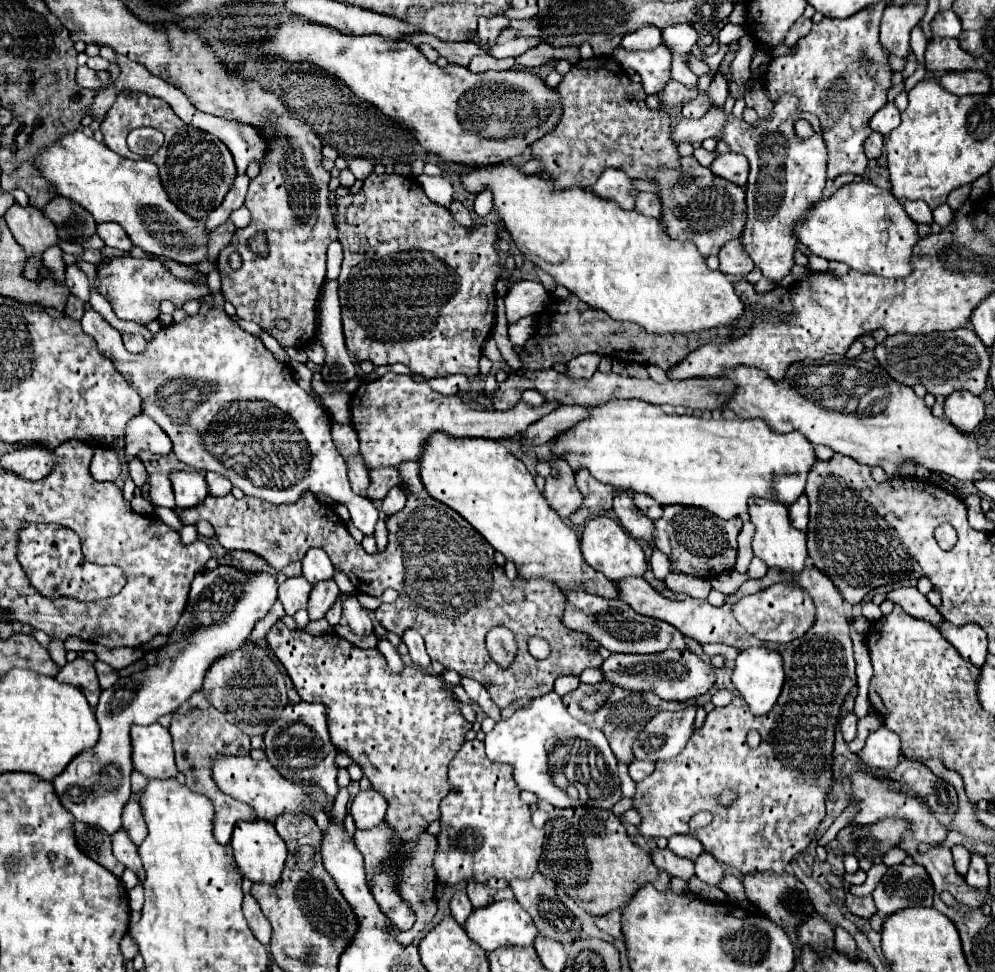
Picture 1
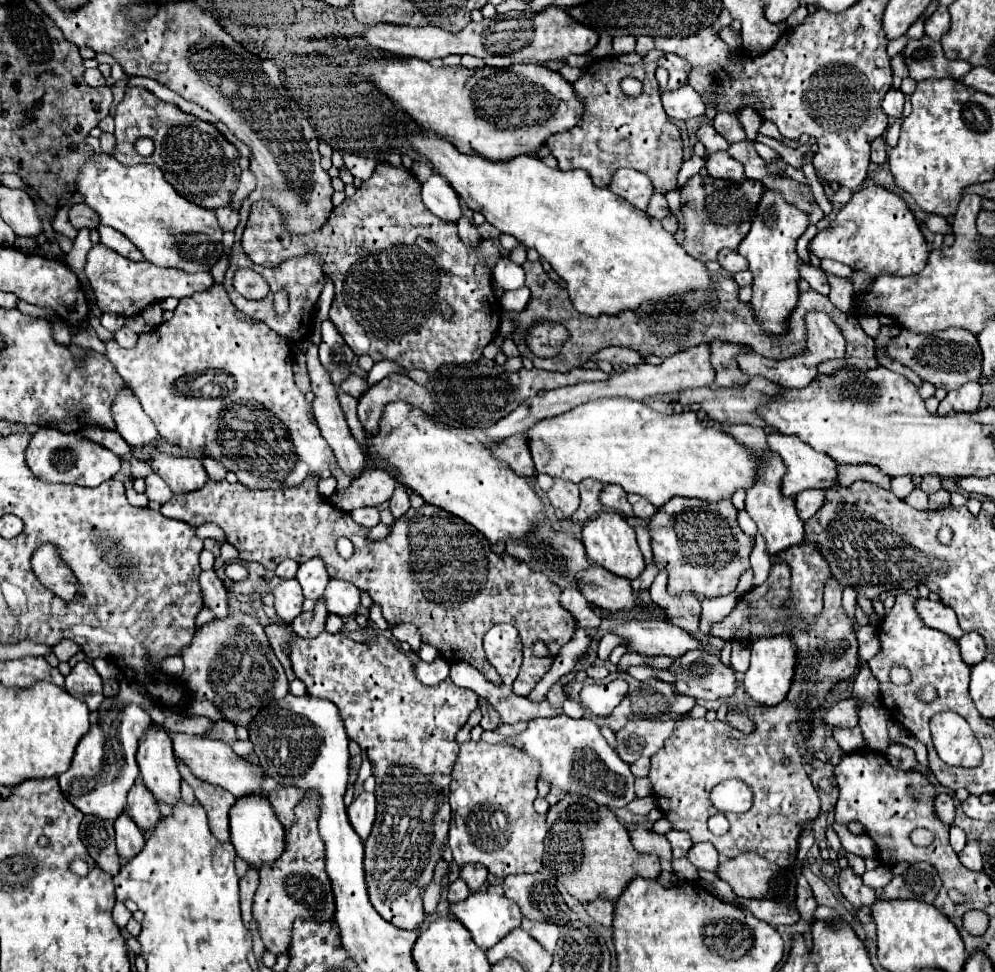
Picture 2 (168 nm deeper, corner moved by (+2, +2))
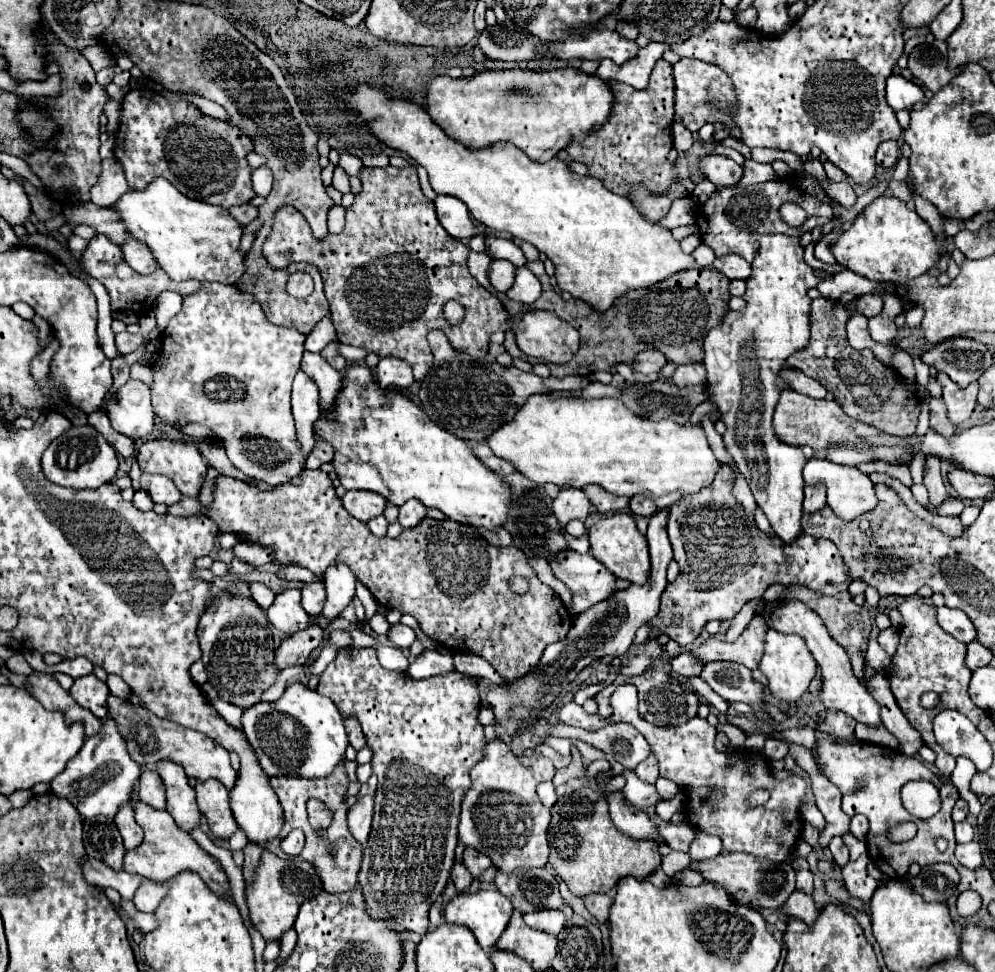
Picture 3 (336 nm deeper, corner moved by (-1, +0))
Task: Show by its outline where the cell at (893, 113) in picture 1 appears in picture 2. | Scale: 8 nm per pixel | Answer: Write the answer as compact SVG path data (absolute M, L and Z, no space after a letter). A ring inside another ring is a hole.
M889 88L881 106L889 118L899 118L903 112L903 104L905 104L905 94L897 88Z

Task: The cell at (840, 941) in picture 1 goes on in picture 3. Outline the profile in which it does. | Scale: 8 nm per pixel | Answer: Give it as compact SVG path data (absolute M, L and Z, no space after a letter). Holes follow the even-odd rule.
M792 892L792 896L778 910L780 910L780 916L786 920L798 918L806 924L814 924L820 916L820 910L816 908L814 900L810 896L804 896L802 892Z

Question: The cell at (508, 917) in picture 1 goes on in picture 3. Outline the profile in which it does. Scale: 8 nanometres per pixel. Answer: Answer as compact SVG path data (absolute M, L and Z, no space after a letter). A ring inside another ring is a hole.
M478 890L478 892L464 892L454 896L446 906L444 906L444 918L446 922L452 924L462 924L466 928L472 930L472 934L476 936L478 944L484 950L492 950L498 942L498 938L502 936L502 932L506 930L510 918L512 918L514 906L512 902L498 890Z

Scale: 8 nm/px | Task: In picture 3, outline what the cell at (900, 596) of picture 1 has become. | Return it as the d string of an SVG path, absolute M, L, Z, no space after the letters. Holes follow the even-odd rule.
M940 606L936 608L936 618L938 618L938 624L940 628L954 636L958 642L972 642L976 638L976 630L974 626L970 624L970 618L964 616L962 610L952 610L952 608L946 608L946 606Z

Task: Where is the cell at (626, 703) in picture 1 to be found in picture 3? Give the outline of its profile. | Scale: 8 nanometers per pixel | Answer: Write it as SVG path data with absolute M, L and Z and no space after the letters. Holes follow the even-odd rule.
M646 670L640 676L625 677L618 674L612 684L594 696L594 699L598 703L598 712L602 718L607 719L611 716L610 696L620 684L626 682L634 684L638 688L638 696L640 696L640 706L638 708L640 708L640 716L646 722L654 724L654 726L678 726L678 724L688 722L690 718L696 716L696 710L698 710L698 704L700 702L698 702L696 692L692 690L692 686L686 680L676 678L676 676L668 676L664 672Z

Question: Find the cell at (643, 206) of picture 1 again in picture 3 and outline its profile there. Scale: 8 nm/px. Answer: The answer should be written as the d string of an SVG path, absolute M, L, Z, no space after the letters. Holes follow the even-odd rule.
M676 198L664 218L660 218L660 224L666 228L676 228L676 226L688 226L694 222L694 212L690 216L690 210L694 208L692 198Z

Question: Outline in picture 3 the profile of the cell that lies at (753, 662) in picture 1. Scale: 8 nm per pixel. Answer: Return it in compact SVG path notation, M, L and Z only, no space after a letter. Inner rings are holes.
M768 630L766 632L766 640L764 640L764 656L760 660L762 674L768 678L768 690L770 694L784 702L786 706L794 704L796 700L806 692L810 680L816 674L816 662L812 660L812 654L808 652L808 646L804 644L804 640L796 634L782 634L778 630Z

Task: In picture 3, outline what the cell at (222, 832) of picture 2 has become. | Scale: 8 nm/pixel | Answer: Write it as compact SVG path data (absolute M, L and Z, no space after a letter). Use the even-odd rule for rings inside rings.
M204 780L196 784L196 800L200 812L208 818L208 826L214 836L230 838L238 826L230 810L228 790L218 780Z

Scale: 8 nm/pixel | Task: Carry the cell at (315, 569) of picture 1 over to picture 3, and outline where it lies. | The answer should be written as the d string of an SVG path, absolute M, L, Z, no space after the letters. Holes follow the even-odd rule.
M322 578L304 584L304 588L302 588L302 608L304 608L310 616L316 616L316 614L322 612L324 600L326 600L326 592L324 592L324 582L322 582Z

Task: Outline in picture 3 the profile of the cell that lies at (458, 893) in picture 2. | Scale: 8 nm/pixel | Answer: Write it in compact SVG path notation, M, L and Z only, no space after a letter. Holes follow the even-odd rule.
M456 862L456 864L454 864L452 874L450 874L450 880L454 882L454 886L456 886L458 892L466 892L466 890L470 888L470 884L472 884L472 876L470 876L470 872L464 868L462 862Z

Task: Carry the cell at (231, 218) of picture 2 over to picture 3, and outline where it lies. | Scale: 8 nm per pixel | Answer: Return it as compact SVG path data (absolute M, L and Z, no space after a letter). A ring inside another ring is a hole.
M244 204L244 206L236 206L236 208L230 208L228 212L230 212L230 216L232 216L234 220L238 220L240 226L250 224L250 222L258 216L258 210L256 210L254 206L248 206L248 204Z

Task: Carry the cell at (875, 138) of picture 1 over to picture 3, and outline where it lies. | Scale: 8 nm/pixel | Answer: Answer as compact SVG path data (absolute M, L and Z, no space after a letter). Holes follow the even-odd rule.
M886 140L878 146L878 152L876 152L876 162L882 166L882 168L892 168L896 162L898 162L898 142L896 140Z

